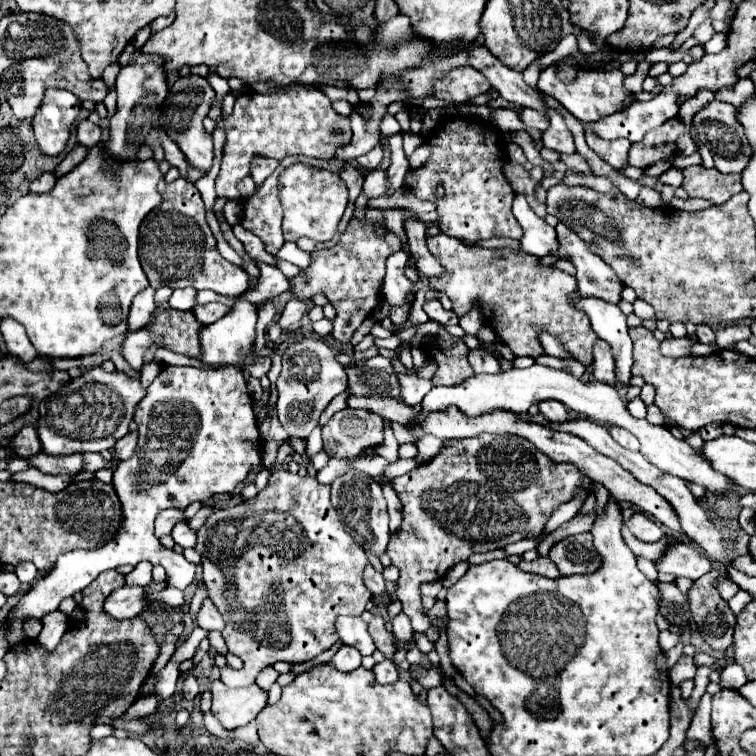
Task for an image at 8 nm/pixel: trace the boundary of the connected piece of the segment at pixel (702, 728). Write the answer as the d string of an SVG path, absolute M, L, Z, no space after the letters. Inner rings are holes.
M704 694L700 704L698 704L698 710L694 714L694 720L690 724L690 728L687 730L686 738L692 740L700 740L704 742L706 746L714 742L714 736L712 736L712 726L710 726L710 694Z

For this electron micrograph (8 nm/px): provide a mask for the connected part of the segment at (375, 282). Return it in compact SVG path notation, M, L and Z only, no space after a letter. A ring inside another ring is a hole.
M366 208L366 218L368 218L366 226L360 226L360 222L352 218L340 242L332 246L330 250L312 252L312 264L306 270L302 270L300 276L290 280L292 290L300 300L310 300L318 292L326 294L330 304L336 308L332 338L342 344L352 338L352 332L380 304L380 298L382 298L380 290L382 290L382 280L384 280L384 260L402 248L400 238L388 230L382 238L376 236L374 222L384 224L382 210Z

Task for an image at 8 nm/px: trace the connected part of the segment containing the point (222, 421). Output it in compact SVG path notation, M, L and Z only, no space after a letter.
M164 366L162 372L154 378L154 382L148 386L146 396L138 402L136 412L134 412L134 422L138 424L136 452L132 458L118 464L114 472L114 480L112 480L112 486L122 504L120 530L104 546L98 546L94 550L76 550L76 552L60 554L54 568L46 572L46 576L40 578L26 594L20 596L10 616L10 632L8 632L10 646L24 640L24 632L22 632L24 616L42 618L48 612L58 610L64 598L70 598L74 592L84 590L92 580L96 580L98 574L110 568L118 568L122 564L136 566L142 560L148 560L152 564L162 564L168 574L168 584L180 590L186 590L194 582L196 564L188 562L182 554L176 554L172 548L160 546L160 540L154 536L154 520L158 512L166 508L186 508L196 500L206 502L214 494L232 492L240 480L244 480L258 464L262 464L260 432L256 426L252 398L248 394L242 370L238 370L236 366L218 368L218 370Z

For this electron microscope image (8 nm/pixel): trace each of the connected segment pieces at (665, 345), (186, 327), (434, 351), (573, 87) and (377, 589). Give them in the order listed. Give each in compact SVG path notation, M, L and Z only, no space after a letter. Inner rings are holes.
M670 338L660 344L660 352L664 356L672 356L672 358L690 354L690 348L692 348L692 342L688 338Z
M158 302L146 328L152 334L152 342L160 344L182 356L198 358L200 352L200 330L202 322L194 318L194 312L180 312L170 308L168 302Z
M440 328L434 340L424 344L422 348L426 356L438 364L438 370L432 378L434 386L454 386L472 376L468 374L472 370L472 366L468 364L468 346L462 338L456 338L454 342L454 336L450 336L446 328Z
M550 66L540 74L538 86L544 94L554 96L568 112L572 112L578 120L582 122L596 122L604 116L610 116L614 112L620 112L628 106L628 100L632 96L632 92L628 92L624 88L624 74L616 68L616 70L606 70L602 74L588 74L586 70L580 70L576 80L572 84L566 84L562 80L558 80L556 68Z
M372 564L366 566L364 570L364 584L370 588L370 592L374 594L380 594L384 590L384 578L372 568Z

